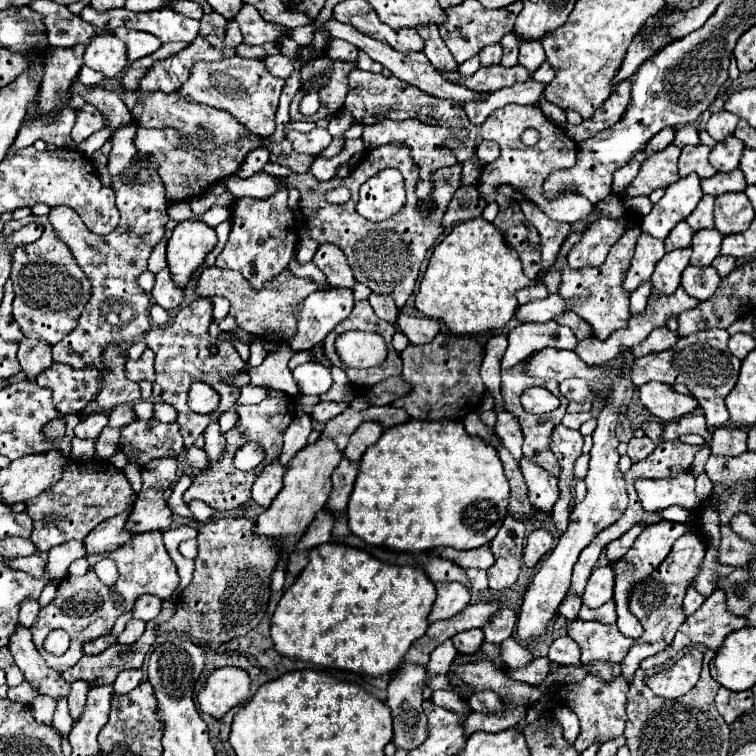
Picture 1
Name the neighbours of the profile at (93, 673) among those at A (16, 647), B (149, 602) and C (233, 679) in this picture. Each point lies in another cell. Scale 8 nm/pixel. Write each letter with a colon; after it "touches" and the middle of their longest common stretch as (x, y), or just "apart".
A: touches (64, 679)
B: touches (158, 613)
C: apart

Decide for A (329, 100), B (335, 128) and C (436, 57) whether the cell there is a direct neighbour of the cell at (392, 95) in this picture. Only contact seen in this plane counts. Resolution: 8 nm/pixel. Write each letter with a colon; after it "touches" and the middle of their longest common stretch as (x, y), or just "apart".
A: touches (348, 85)
B: touches (350, 112)
C: apart

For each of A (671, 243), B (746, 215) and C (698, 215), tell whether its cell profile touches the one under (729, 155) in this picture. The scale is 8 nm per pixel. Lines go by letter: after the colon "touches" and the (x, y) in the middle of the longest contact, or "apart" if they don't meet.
A: apart
B: apart
C: apart

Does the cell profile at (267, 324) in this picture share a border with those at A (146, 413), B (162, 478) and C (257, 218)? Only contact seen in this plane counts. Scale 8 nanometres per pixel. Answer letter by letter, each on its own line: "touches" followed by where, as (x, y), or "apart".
A: apart
B: apart
C: touches (246, 279)

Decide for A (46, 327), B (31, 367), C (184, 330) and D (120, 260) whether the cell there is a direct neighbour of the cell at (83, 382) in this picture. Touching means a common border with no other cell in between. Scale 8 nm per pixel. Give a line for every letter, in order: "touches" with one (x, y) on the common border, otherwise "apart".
A: apart
B: touches (43, 370)
C: apart
D: touches (79, 367)

